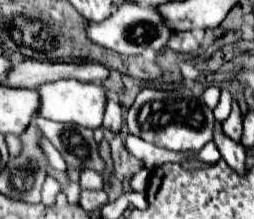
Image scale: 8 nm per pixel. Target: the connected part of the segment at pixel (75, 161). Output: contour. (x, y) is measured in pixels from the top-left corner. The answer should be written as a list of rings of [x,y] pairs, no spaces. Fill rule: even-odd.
[[[36,119],[46,139],[62,153],[66,161],[66,175],[70,181],[78,181],[84,169],[96,173],[106,171],[106,161],[98,153],[98,143],[94,141],[94,131],[80,125],[66,125],[50,119]]]

